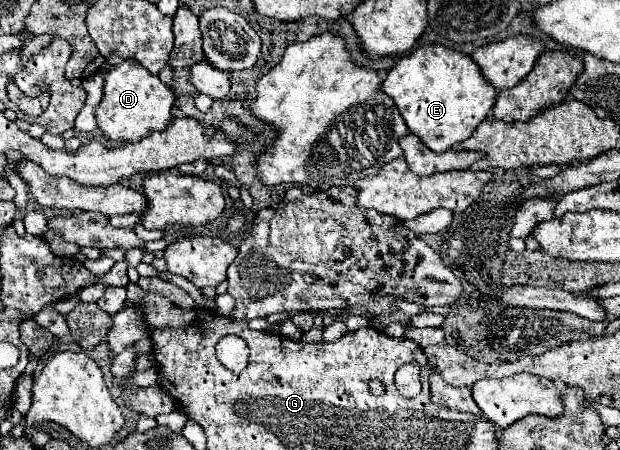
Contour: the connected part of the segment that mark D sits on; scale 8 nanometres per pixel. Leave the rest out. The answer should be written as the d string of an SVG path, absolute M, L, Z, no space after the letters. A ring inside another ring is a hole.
M124 60L104 74L104 98L96 110L96 122L110 142L136 142L150 132L162 132L172 122L176 96L156 74L144 70L136 60Z

